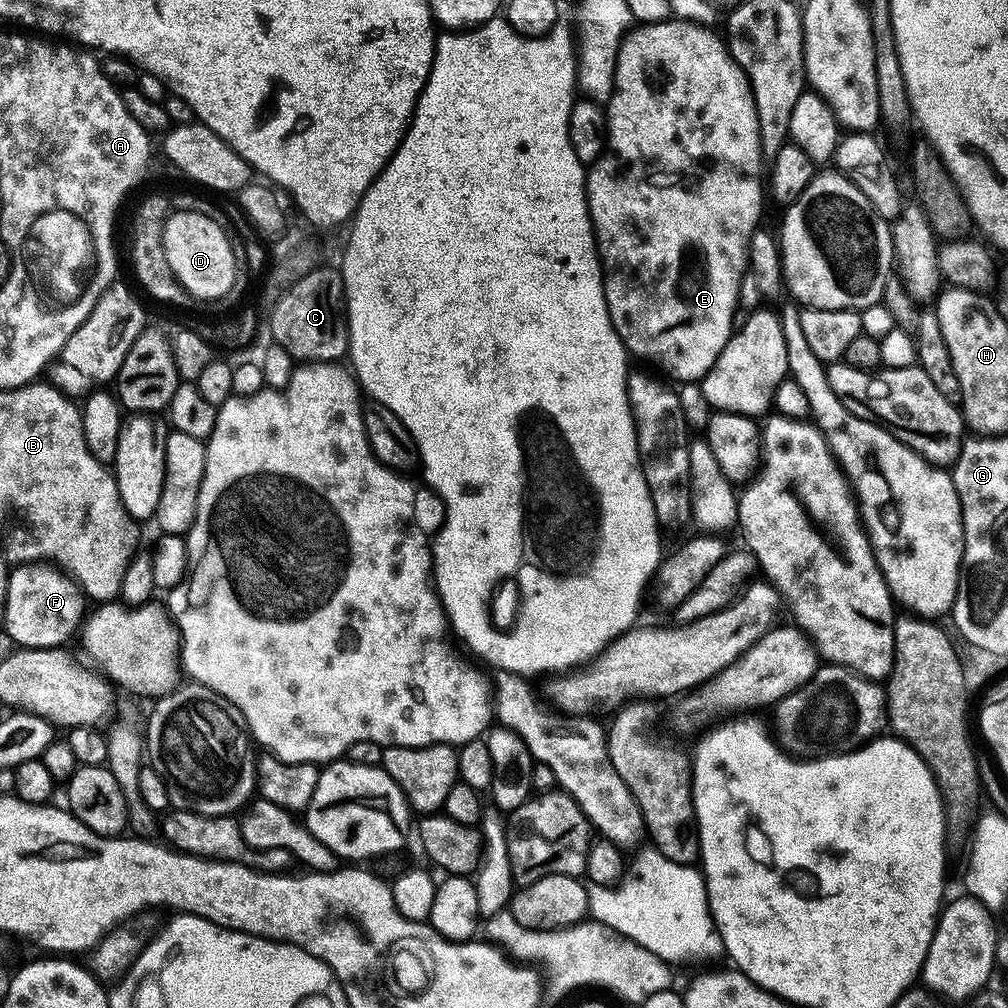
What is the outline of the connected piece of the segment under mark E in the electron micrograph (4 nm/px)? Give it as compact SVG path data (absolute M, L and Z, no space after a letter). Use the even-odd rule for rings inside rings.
M669 18L657 24L641 24L633 27L624 36L620 43L620 49L617 52L615 89L606 103L606 147L586 172L588 213L592 219L592 231L596 234L596 251L600 253L600 263L603 265L604 297L606 298L606 306L610 314L610 322L614 326L616 335L620 337L620 341L623 342L624 347L628 349L633 357L641 356L642 359L649 360L652 364L657 364L662 371L669 372L676 379L676 382L699 382L703 380L704 376L714 366L718 354L722 354L726 342L732 336L732 320L738 316L740 284L744 281L746 269L749 267L749 244L753 233L757 231L758 225L756 223L760 220L760 211L764 208L764 202L766 203L765 189L763 187L760 189L760 160L762 160L762 153L759 138L758 110L755 108L755 98L752 97L751 82L748 81L746 73L740 68L735 58L731 56L727 43L723 39L719 40L711 32L712 30L711 27L696 23L693 20Z

